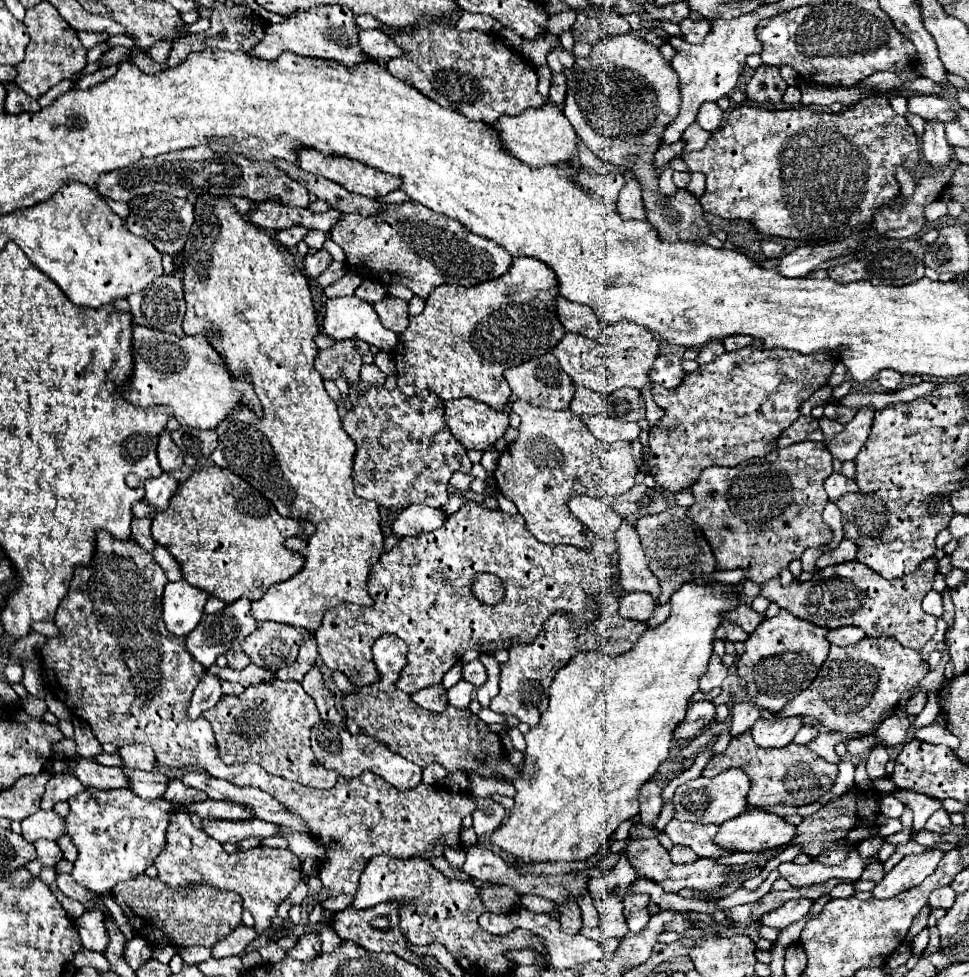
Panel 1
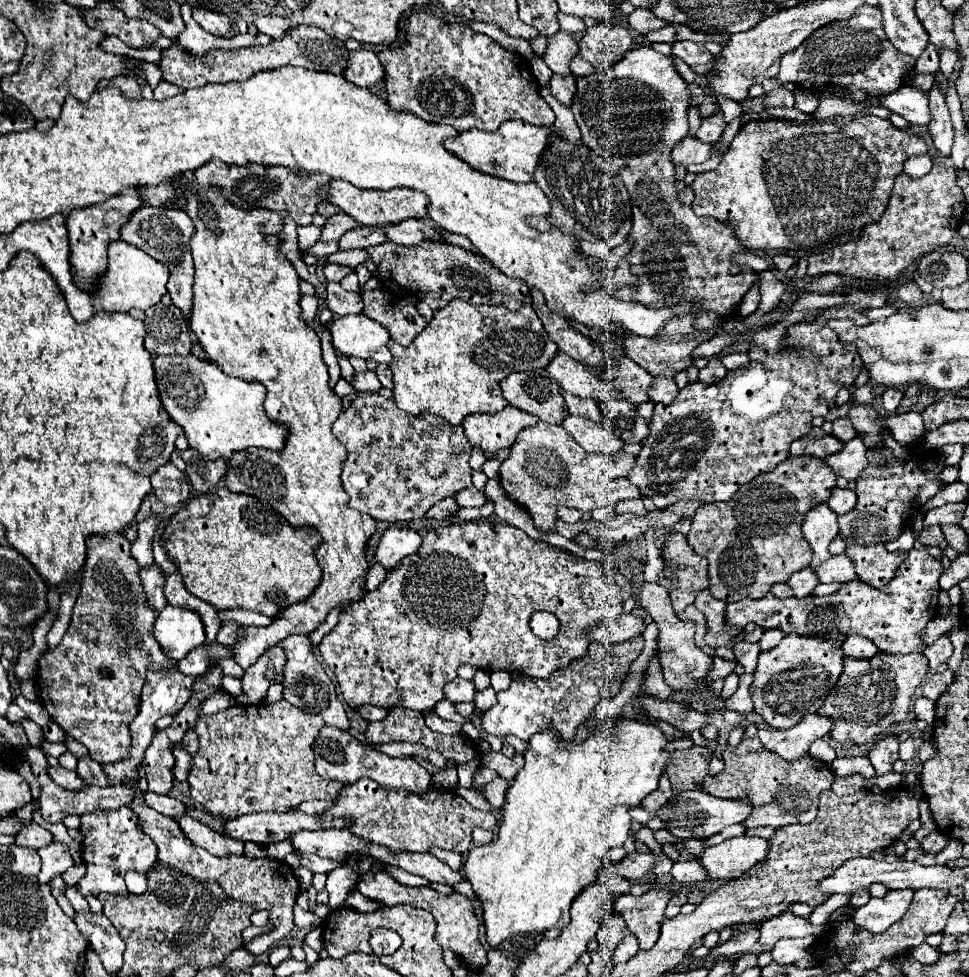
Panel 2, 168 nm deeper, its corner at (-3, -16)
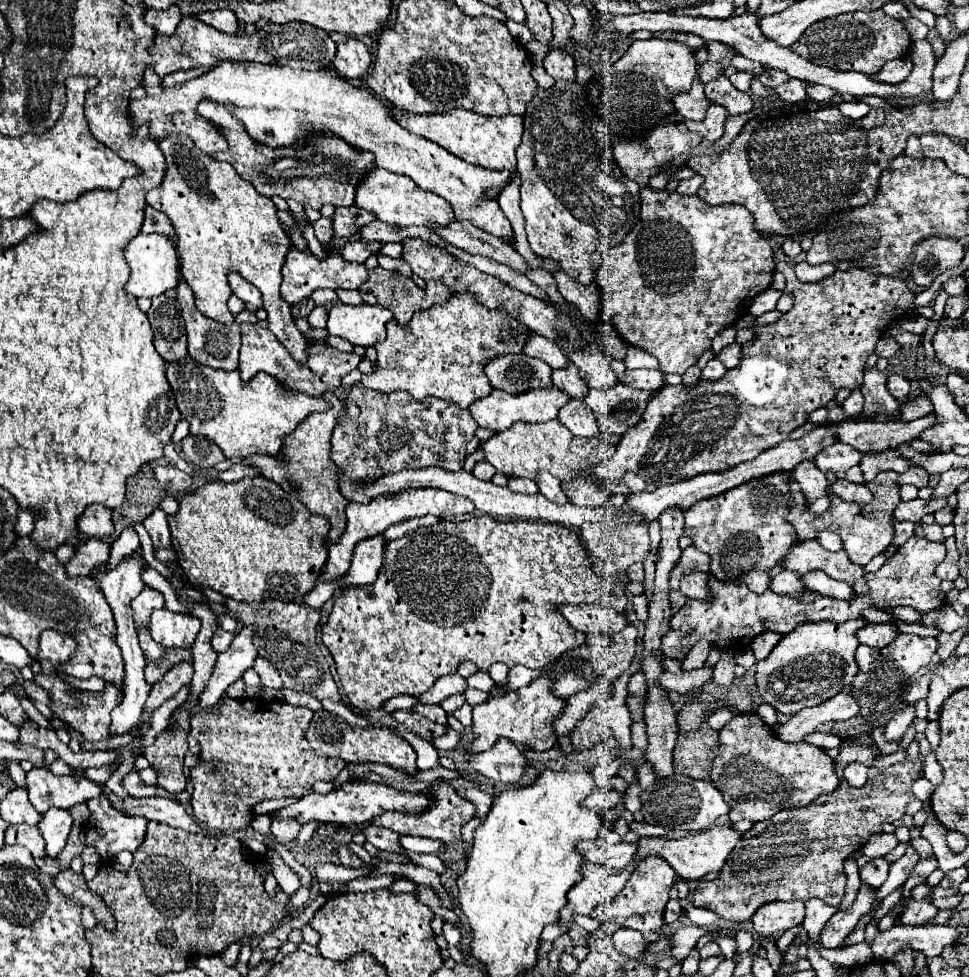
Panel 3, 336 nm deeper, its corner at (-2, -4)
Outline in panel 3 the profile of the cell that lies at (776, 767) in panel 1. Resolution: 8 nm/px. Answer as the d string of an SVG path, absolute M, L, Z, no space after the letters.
M738 714L720 732L704 724L698 732L680 734L674 748L674 772L712 782L730 806L732 822L768 820L778 810L806 806L840 784L834 762L824 750L808 742L782 742L758 714Z

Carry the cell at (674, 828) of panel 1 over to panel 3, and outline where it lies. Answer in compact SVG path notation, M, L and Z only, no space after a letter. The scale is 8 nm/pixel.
M630 822L628 826L638 836L668 836L668 830L662 828L662 826L652 826L652 824L646 824L646 822Z

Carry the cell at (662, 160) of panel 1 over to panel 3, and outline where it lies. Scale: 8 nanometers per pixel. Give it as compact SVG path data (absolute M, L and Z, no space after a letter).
M710 104L704 120L700 120L700 122L688 120L686 126L688 126L692 132L700 132L700 134L704 136L704 140L716 142L716 140L720 140L722 134L724 134L724 120L726 120L728 116L730 116L730 114L728 114L726 108L722 108L720 104Z

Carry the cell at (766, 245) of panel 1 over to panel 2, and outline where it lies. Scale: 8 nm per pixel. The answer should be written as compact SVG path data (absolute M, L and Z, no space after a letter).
M777 254L777 256L773 256L773 268L775 268L777 272L787 272L793 264L795 264L795 258L793 258L793 256L787 256L787 254Z

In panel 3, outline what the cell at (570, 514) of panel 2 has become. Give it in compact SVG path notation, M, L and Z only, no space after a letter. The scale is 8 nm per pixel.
M538 472L536 484L538 484L540 494L546 496L550 502L554 502L554 504L566 504L568 502L566 494L560 488L560 480L556 476L552 476L550 472Z

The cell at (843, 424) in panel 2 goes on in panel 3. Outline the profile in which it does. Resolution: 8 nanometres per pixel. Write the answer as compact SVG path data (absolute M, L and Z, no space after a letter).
M852 390L850 396L846 398L846 402L842 404L848 418L856 418L856 414L862 412L862 406L864 406L864 396L860 390Z

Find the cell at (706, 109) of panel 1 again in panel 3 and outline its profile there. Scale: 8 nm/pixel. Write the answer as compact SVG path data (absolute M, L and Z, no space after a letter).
M694 80L688 92L680 92L672 98L672 104L676 112L686 120L702 120L706 116L706 108L710 106L710 100L704 94L704 86L700 80Z

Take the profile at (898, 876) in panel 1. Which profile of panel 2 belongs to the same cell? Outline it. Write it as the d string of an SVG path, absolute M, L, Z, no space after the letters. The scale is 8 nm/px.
M889 890L885 898L871 898L865 906L857 908L853 920L855 924L859 924L859 928L881 934L907 912L913 894L915 892L911 890Z

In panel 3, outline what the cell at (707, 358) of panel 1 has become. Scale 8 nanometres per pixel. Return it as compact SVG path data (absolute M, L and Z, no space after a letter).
M714 358L714 360L710 360L710 362L706 364L706 368L702 370L702 380L706 380L706 382L716 382L716 380L720 380L724 374L726 374L724 364L722 364L718 358Z

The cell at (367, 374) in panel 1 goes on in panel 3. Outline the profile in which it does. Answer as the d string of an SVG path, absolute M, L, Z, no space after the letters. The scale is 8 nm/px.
M242 324L242 348L240 348L240 378L242 382L250 382L258 372L266 372L270 376L274 376L280 384L288 386L290 390L298 390L310 396L322 396L322 392L328 390L336 390L342 382L342 378L354 370L360 362L360 356L356 356L354 352L346 354L340 352L336 348L330 348L326 344L310 344L308 346L308 360L304 364L296 362L286 348L282 348L282 344L278 342L278 338L268 330L268 328L260 328L256 324Z

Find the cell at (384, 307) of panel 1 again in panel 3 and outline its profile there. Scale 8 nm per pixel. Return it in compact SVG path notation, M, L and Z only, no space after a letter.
M376 266L374 270L370 270L368 282L360 288L360 296L362 296L362 300L366 304L380 304L380 306L390 308L394 312L394 318L396 318L398 324L408 324L416 310L426 310L426 308L430 308L434 304L444 304L454 294L440 280L428 280L428 290L422 290L412 282L412 278L402 276L398 272L388 272L388 270Z

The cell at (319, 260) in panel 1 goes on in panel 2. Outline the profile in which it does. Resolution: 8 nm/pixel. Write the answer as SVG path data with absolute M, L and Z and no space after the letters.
M327 264L323 268L323 276L327 282L341 282L349 272L351 272L351 268L341 266L341 264Z

